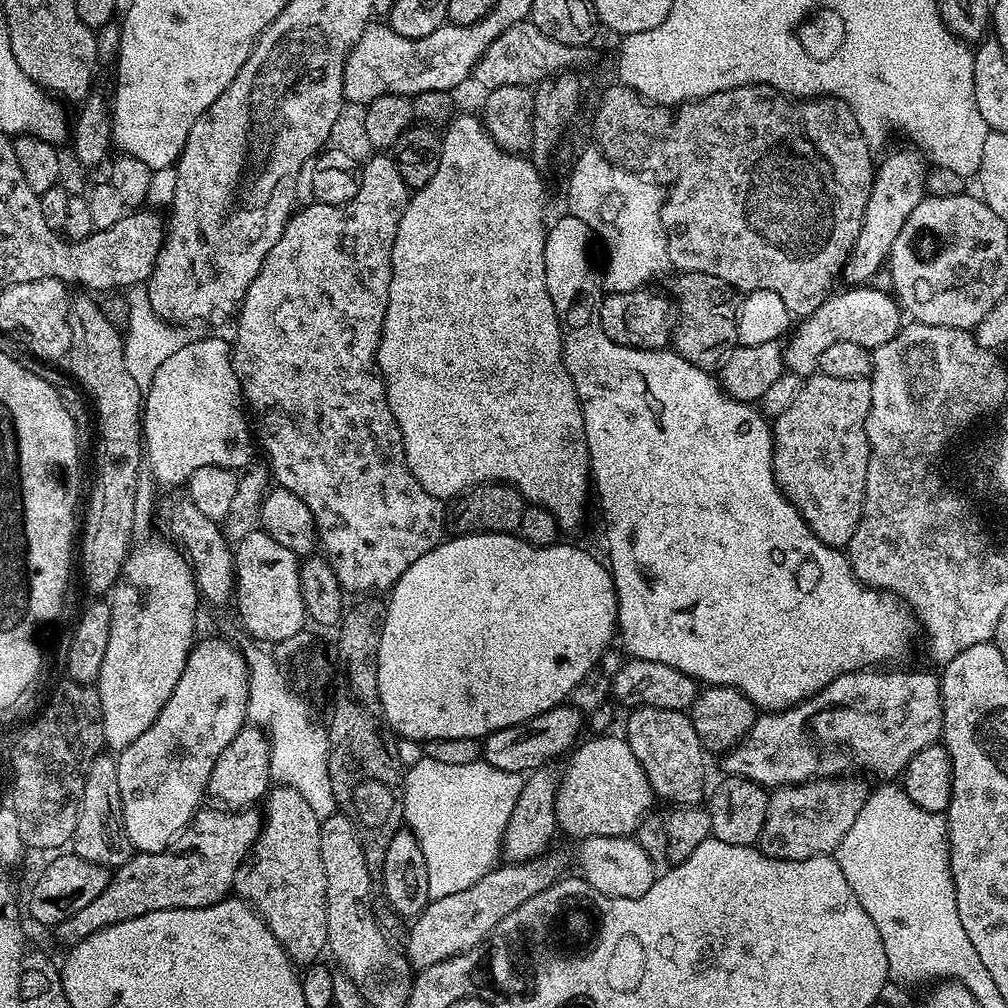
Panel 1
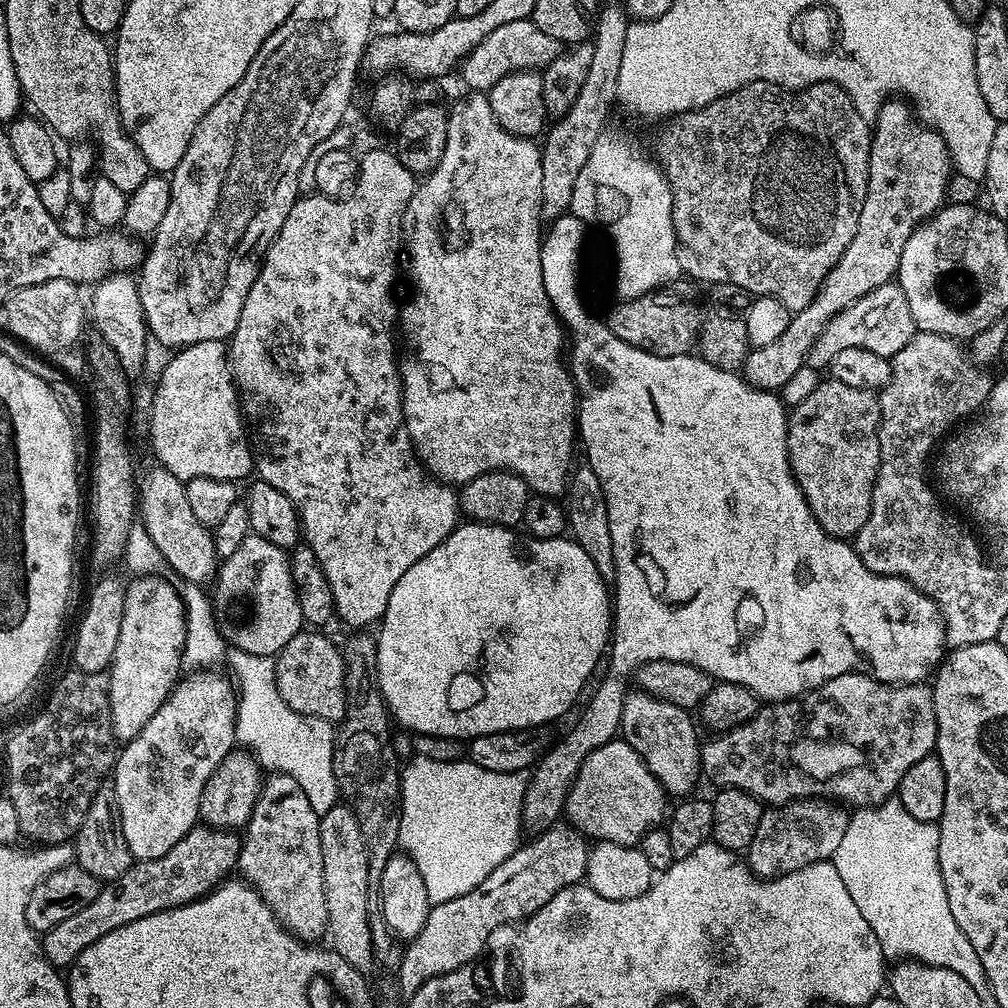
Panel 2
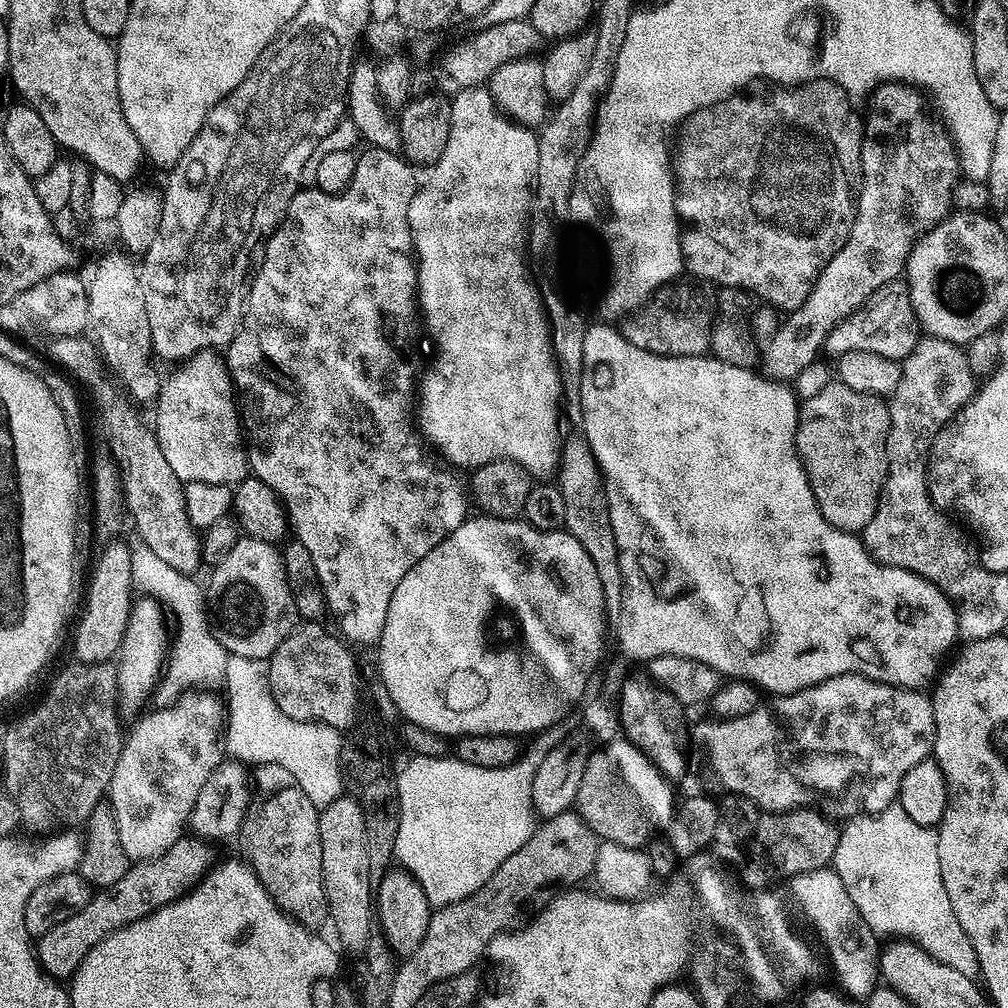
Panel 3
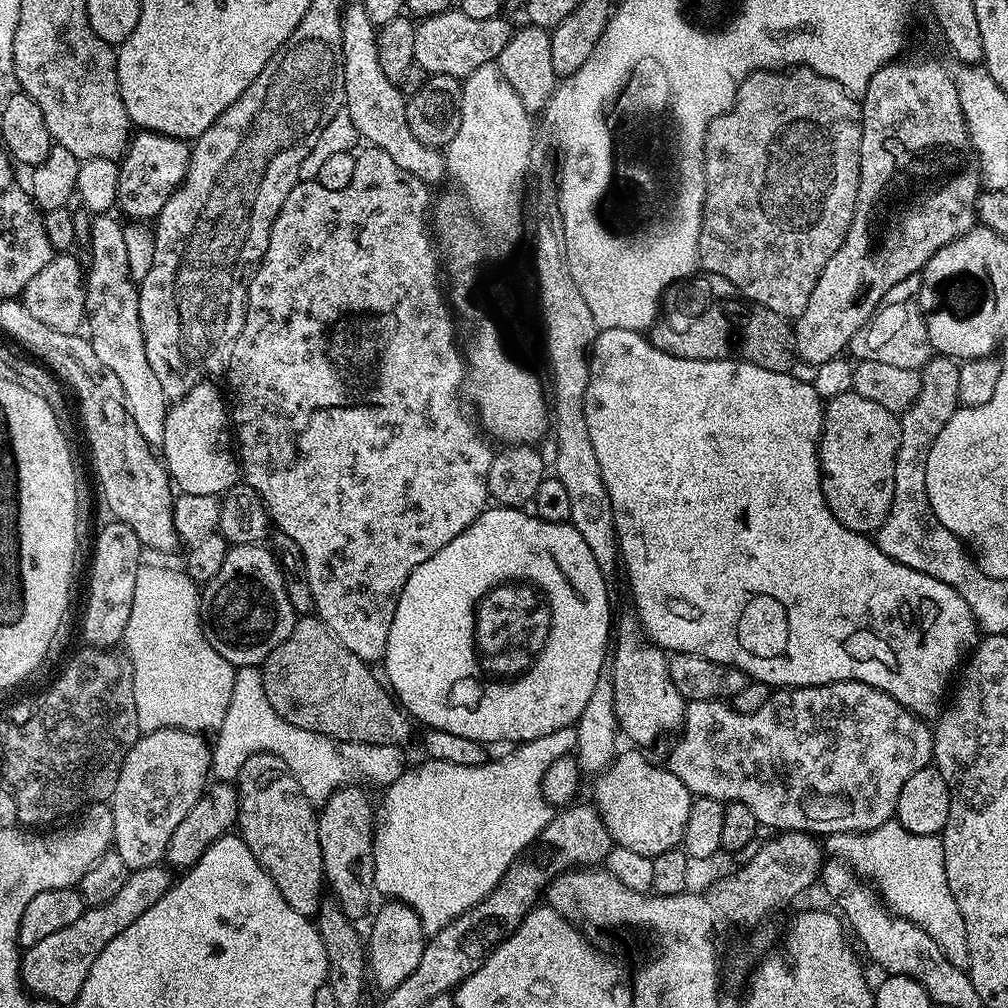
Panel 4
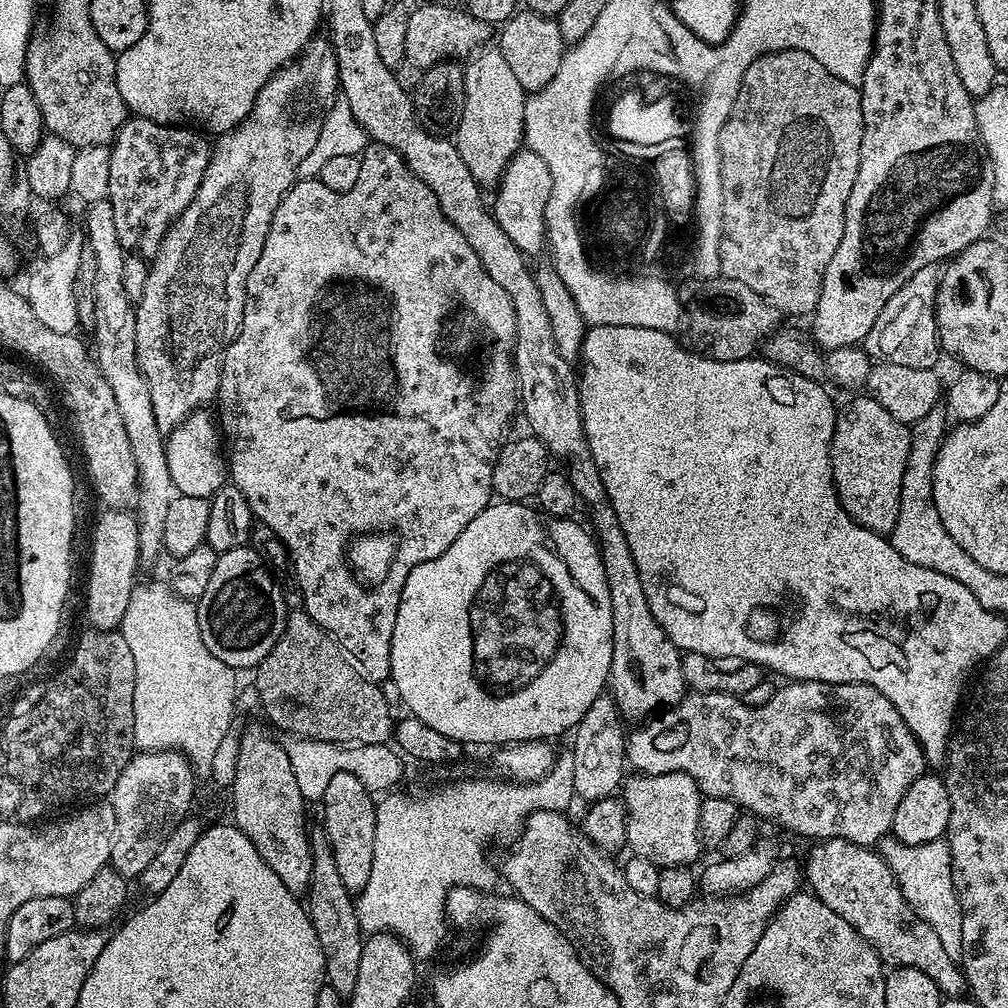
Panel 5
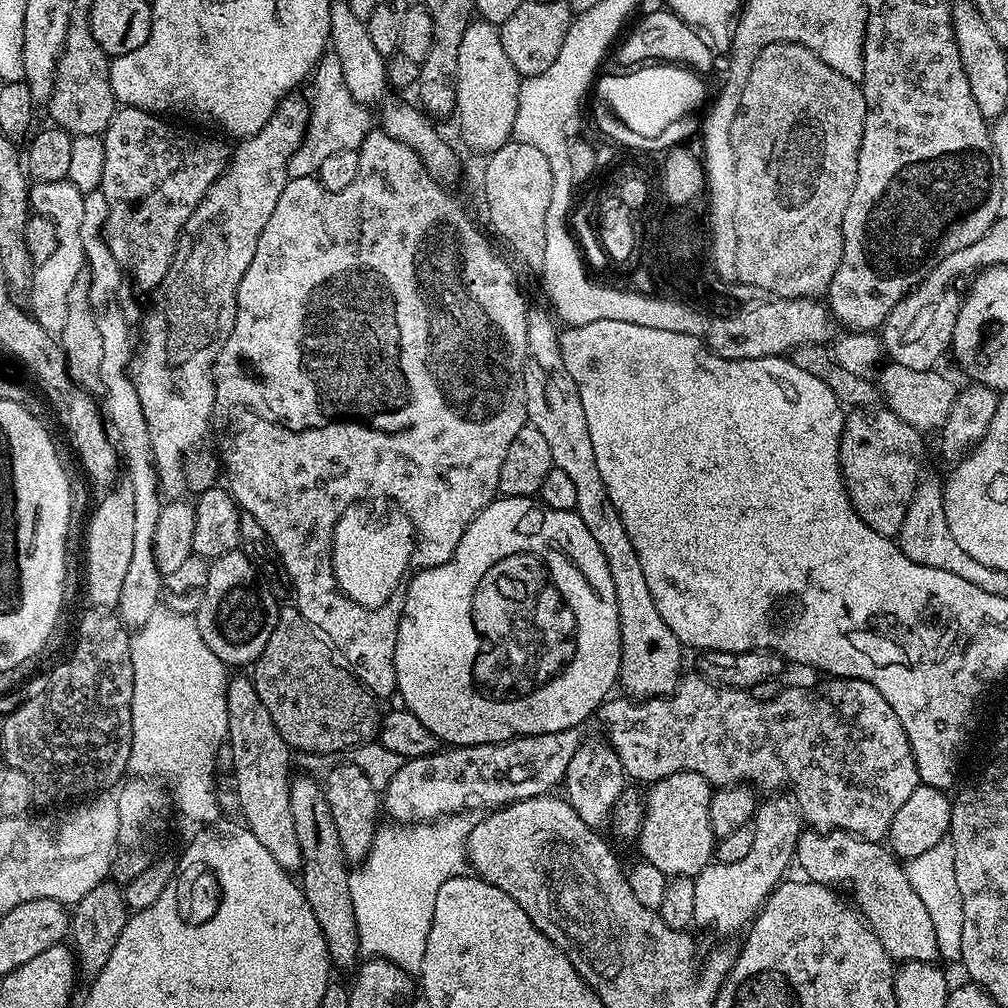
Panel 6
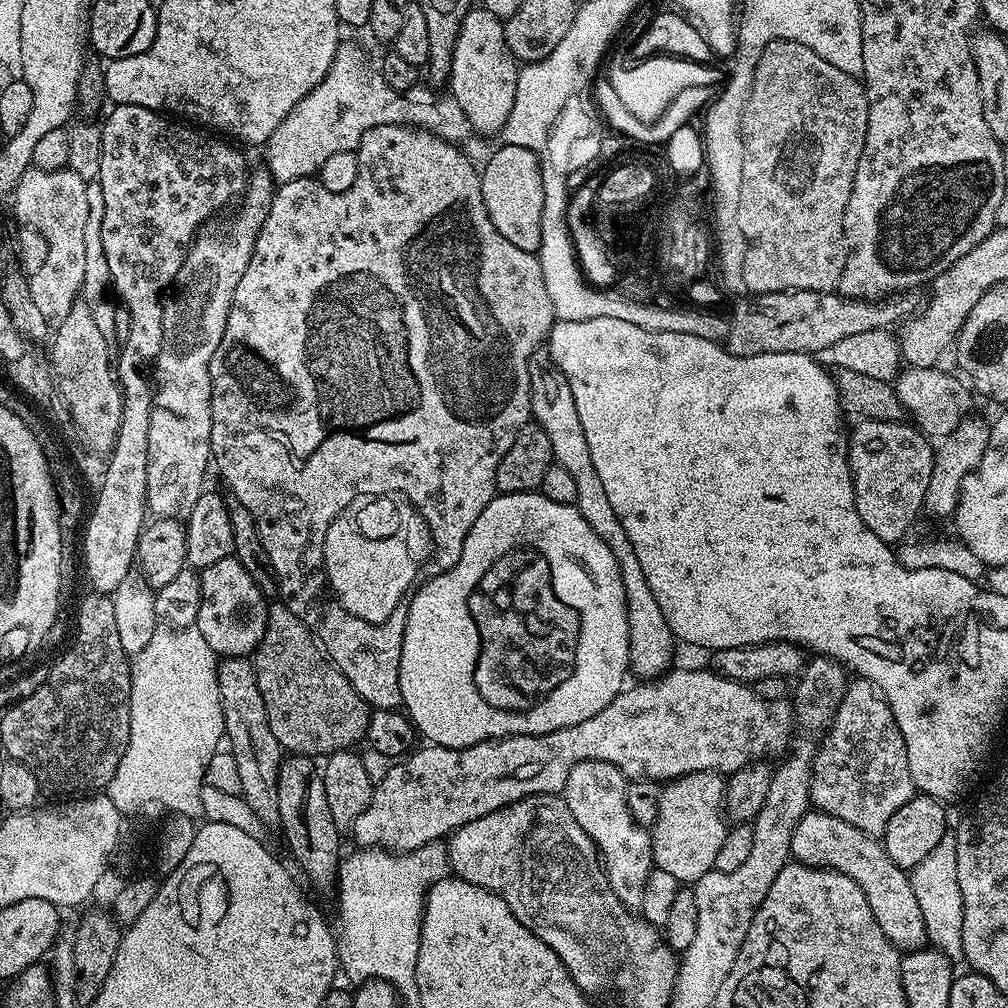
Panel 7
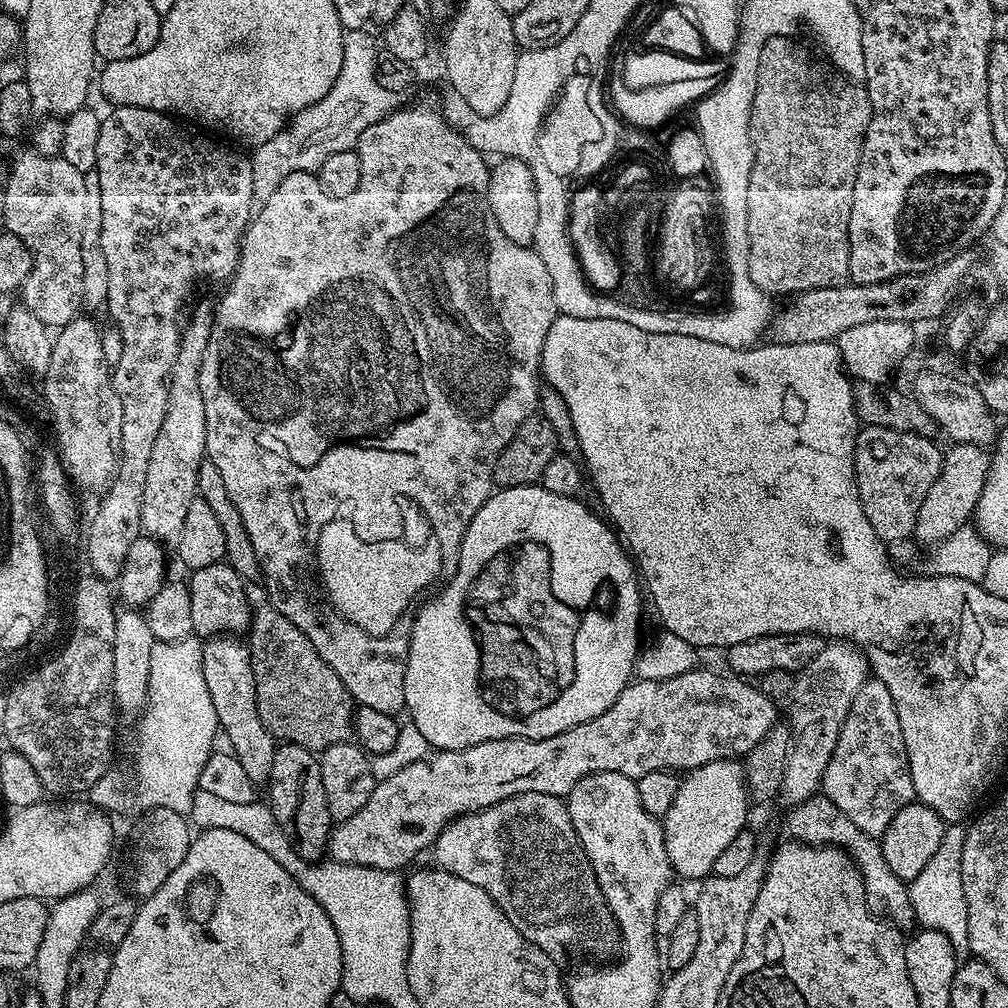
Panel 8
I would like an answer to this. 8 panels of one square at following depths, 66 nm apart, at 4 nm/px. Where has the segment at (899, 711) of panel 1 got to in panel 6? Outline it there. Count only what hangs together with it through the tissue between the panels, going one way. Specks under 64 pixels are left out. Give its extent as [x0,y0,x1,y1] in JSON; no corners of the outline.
[598,674,920,841]

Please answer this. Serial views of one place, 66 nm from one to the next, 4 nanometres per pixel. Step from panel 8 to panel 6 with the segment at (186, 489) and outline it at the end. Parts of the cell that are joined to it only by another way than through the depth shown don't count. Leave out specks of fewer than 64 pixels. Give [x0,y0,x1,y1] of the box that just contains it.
[134,105,306,498]

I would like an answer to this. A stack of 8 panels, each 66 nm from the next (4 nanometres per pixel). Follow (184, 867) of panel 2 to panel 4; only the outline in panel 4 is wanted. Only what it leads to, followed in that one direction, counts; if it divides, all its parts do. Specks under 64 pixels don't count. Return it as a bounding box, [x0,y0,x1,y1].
[20,864,174,1006]

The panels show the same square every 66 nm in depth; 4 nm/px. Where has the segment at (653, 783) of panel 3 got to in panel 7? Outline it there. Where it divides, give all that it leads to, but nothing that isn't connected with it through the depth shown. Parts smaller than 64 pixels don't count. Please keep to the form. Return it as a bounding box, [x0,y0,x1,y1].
[650,772,730,885]

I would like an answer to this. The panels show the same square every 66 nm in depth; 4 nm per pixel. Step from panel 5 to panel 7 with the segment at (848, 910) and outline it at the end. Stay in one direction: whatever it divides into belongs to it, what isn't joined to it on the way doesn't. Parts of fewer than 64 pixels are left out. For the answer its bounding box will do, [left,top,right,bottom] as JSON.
[791,810,929,953]

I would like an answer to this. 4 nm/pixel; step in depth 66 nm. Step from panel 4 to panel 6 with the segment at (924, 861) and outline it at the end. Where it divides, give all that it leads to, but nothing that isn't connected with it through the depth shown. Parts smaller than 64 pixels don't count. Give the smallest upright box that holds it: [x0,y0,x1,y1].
[906,839,962,962]

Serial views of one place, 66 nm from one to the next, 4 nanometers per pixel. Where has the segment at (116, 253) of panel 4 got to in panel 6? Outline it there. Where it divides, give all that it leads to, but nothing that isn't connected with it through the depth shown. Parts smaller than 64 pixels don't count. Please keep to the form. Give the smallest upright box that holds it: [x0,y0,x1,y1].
[81,189,162,629]

